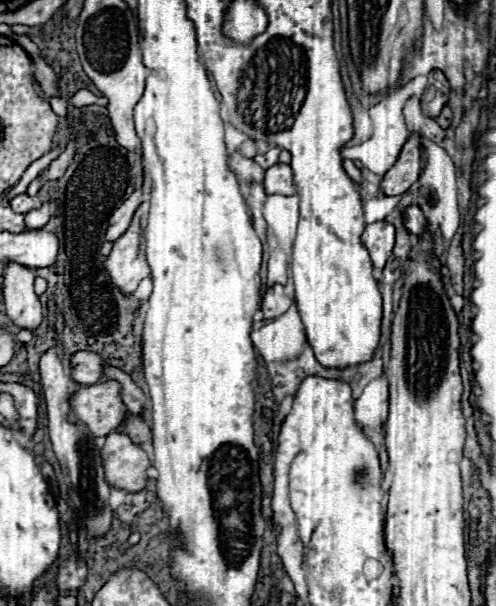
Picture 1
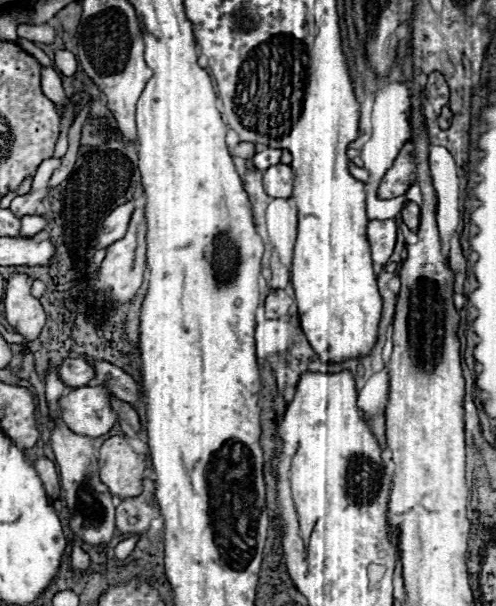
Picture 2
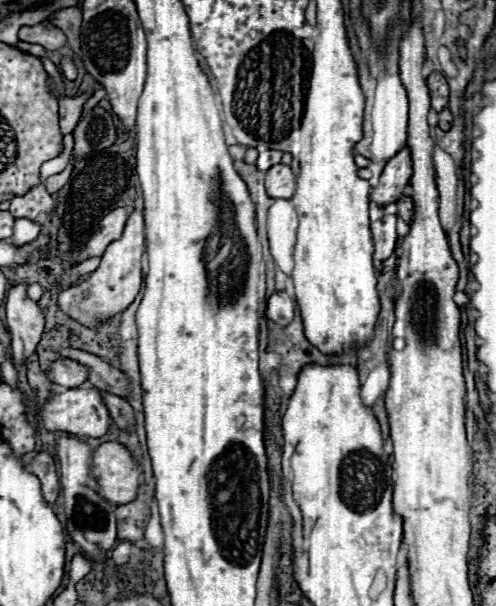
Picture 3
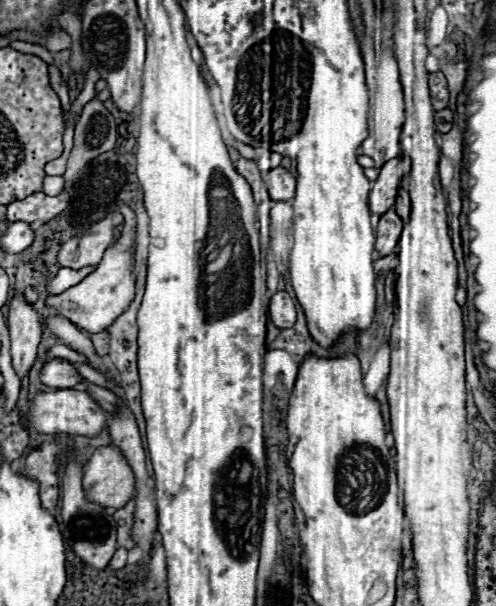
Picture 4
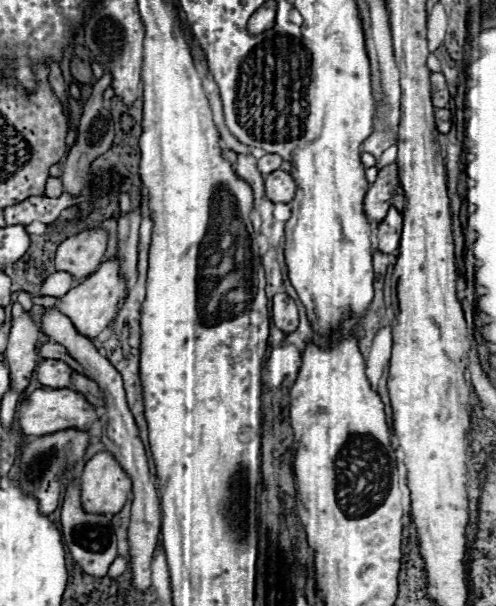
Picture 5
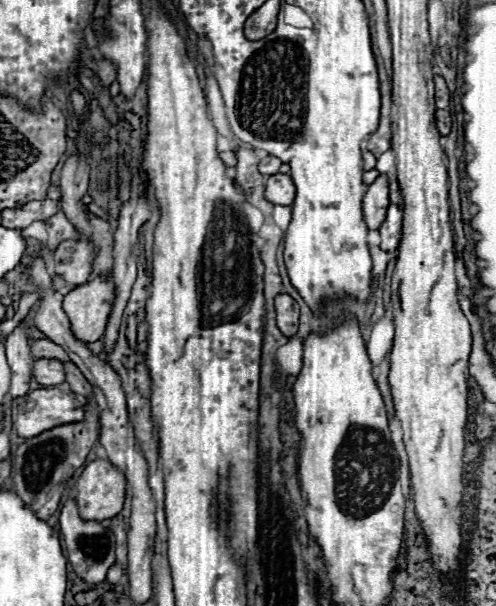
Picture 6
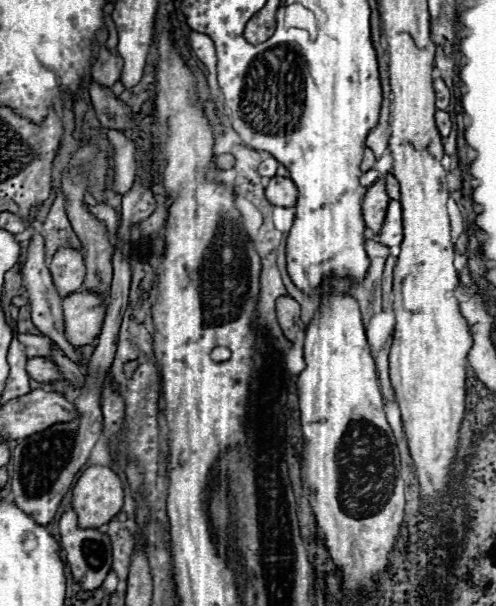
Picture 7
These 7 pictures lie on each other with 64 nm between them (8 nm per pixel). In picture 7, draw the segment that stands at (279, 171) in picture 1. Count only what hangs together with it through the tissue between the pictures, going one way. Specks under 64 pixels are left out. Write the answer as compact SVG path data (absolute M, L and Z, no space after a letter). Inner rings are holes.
M274 176L270 178L270 184L266 186L266 198L274 204L274 206L284 206L290 208L296 204L298 192L296 186L290 178L282 178L282 176Z

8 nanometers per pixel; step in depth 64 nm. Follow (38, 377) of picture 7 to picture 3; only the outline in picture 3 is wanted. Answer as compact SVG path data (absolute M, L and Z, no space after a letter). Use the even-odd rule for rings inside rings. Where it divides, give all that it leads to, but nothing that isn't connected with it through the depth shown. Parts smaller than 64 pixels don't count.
M60 358L52 362L48 370L48 380L64 388L78 388L80 384L86 382L86 366L68 358Z

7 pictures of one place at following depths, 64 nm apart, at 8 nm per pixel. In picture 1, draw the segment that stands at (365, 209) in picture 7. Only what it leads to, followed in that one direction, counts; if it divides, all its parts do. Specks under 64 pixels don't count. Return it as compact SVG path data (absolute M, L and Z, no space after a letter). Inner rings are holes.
M412 134L404 144L396 164L384 174L380 182L380 192L386 196L404 194L414 182L418 182L426 164L426 154L422 148L420 134Z

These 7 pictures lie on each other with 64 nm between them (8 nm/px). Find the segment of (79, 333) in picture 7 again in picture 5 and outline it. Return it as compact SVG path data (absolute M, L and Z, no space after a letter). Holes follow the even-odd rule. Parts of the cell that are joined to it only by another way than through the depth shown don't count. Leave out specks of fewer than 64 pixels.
M114 258L110 262L102 262L94 274L90 274L82 284L72 288L62 298L54 300L52 296L42 296L42 298L36 298L36 304L42 304L42 306L54 306L56 304L58 310L62 310L62 314L66 314L72 320L74 328L82 336L94 340L116 318L118 306L122 304L124 296L126 296L126 284L122 282L122 278L118 274L118 258Z

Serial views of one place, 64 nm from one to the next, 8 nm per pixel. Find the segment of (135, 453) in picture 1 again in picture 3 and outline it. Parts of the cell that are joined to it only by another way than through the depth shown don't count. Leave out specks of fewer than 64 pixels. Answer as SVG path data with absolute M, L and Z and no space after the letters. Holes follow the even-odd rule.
M104 442L96 448L90 474L100 486L98 494L114 506L128 504L138 494L140 468L118 442Z

